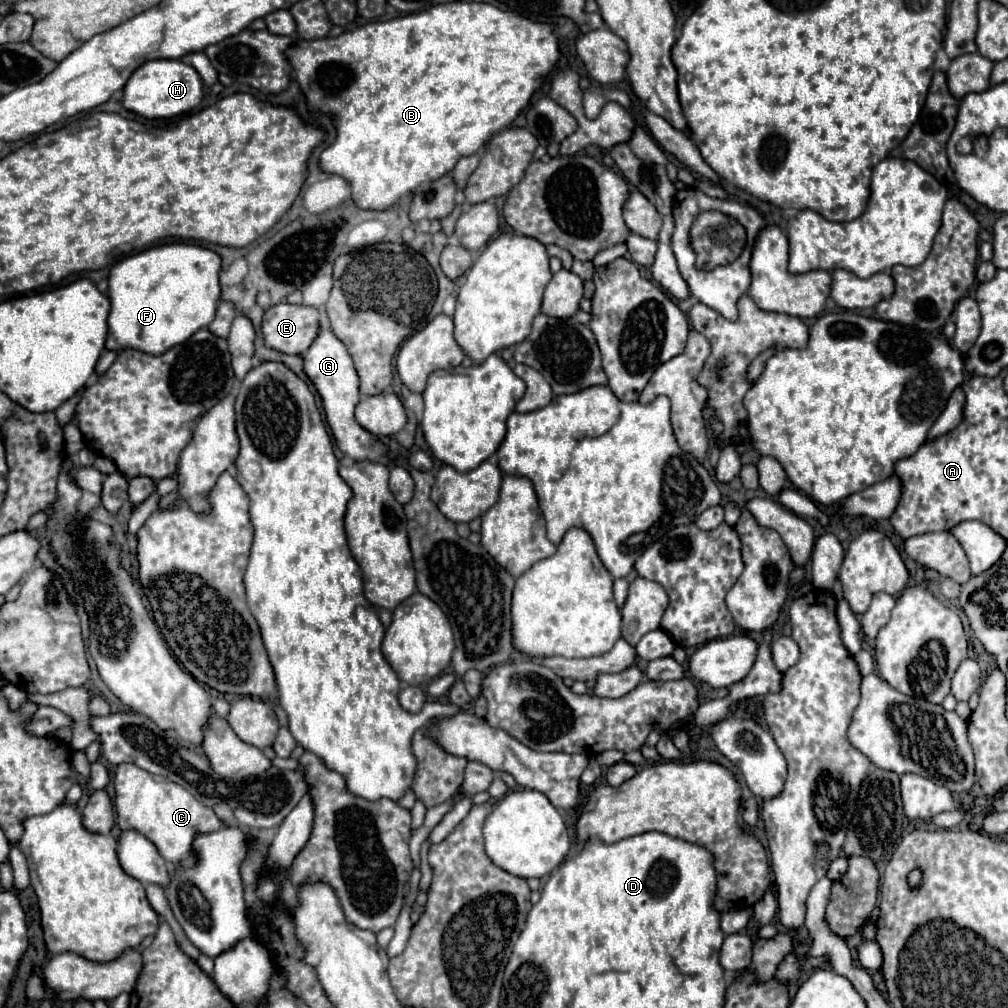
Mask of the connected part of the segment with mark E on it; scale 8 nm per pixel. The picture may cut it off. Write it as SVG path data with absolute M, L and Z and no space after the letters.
M276 304L262 318L264 344L282 354L304 356L318 334L318 310L294 304Z

